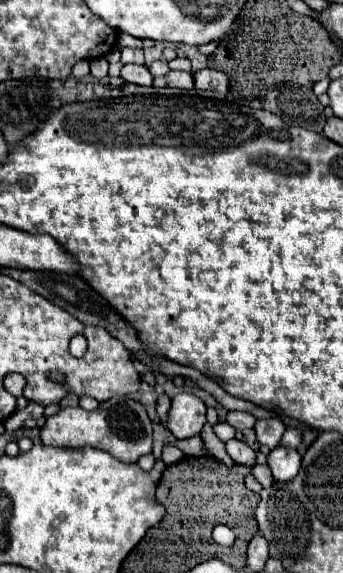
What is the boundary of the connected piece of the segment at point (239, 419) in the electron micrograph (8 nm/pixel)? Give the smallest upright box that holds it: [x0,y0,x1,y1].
[227,411,255,431]

